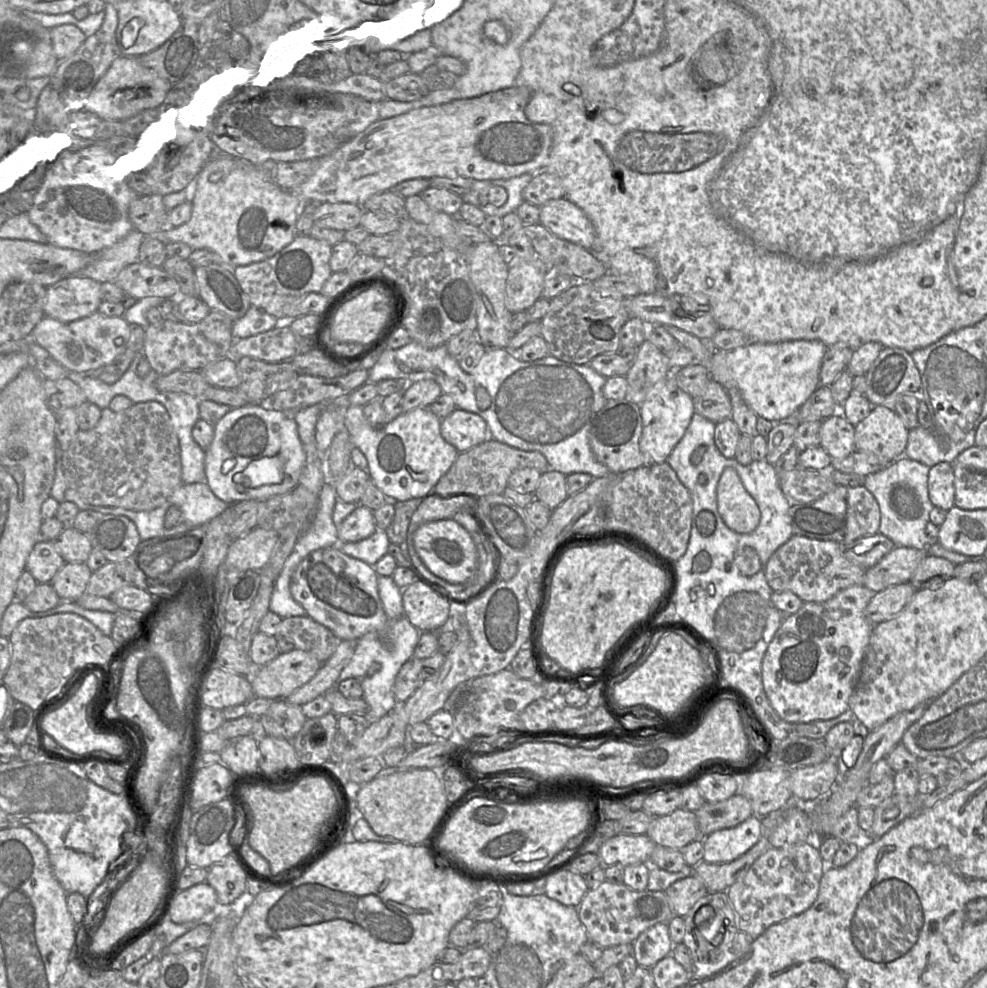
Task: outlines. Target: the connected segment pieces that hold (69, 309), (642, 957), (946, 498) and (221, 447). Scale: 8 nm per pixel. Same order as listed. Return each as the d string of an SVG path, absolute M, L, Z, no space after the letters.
M72 275L46 287L43 313L68 323L96 312L101 301L99 282Z
M657 923L642 932L633 942L633 956L639 966L652 968L658 961L670 955L673 945L668 923Z
M941 462L930 468L928 475L928 495L933 506L946 511L955 506L953 463Z
M267 405L231 408L214 425L213 440L205 451L205 482L227 505L245 500L267 500L284 495L298 485L305 460L293 413Z

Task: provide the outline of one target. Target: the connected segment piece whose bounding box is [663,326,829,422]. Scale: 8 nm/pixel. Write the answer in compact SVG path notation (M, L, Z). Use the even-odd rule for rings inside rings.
M663 326L681 347L690 350L698 364L703 365L712 380L719 383L726 391L738 387L744 401L760 417L771 422L781 422L791 417L819 387L819 375L824 355L828 346L819 340L791 340L777 343L751 343L734 350L716 350L711 356L704 344L708 340L699 339L674 326Z

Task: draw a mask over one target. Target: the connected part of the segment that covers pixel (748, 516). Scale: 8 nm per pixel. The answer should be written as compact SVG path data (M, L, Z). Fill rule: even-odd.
M732 467L725 468L719 479L717 505L724 523L736 533L749 534L760 523L760 509Z

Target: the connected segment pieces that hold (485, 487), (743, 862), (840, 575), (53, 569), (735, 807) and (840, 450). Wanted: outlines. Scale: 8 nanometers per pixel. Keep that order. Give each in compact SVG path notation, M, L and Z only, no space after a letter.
M488 438L476 446L460 452L450 469L434 486L433 493L440 496L446 494L475 494L479 496L502 494L508 485L509 476L520 468L535 468L540 473L552 470L540 452L519 450Z
M761 836L759 841L739 858L727 863L712 864L701 861L693 867L692 875L695 875L704 883L708 893L726 891L770 848L768 839Z
M793 535L784 545L779 547L765 566L766 580L774 592L790 591L805 602L824 602L838 592L853 585L863 585L866 569L852 563L841 552L841 544L835 541L810 539Z
M42 541L37 542L31 550L26 570L32 574L37 583L47 583L52 580L64 563L53 543Z
M742 794L717 802L705 803L696 812L700 837L726 828L732 828L753 815L750 801Z
M840 414L822 421L820 446L832 459L843 459L855 450L855 426Z

